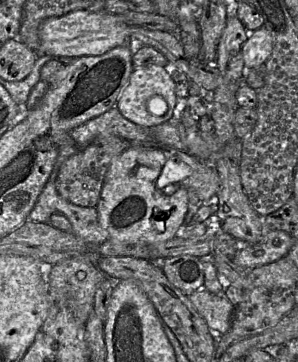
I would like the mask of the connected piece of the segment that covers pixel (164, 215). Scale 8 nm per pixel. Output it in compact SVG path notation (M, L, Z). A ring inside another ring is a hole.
M131 146L111 162L97 204L98 221L110 239L125 243L155 244L178 237L185 227L188 191L163 176L165 148Z

